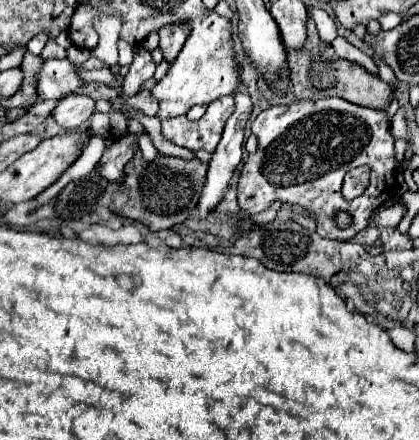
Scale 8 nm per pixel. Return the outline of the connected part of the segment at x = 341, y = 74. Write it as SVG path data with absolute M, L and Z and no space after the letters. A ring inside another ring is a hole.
M309 16L307 20L307 42L301 50L293 50L289 52L289 80L293 84L293 94L295 98L309 98L309 100L317 100L317 98L327 98L327 96L337 96L343 98L347 102L359 104L359 106L369 106L369 108L379 108L385 110L391 98L391 88L379 80L379 76L369 74L365 68L361 68L355 62L337 58L331 44L325 44L323 40L319 40L317 30L315 30L315 22Z

